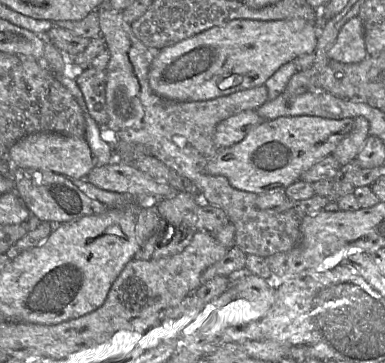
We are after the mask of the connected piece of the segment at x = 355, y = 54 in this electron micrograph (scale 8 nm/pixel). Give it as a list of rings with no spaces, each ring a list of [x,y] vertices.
[[[355,17],[340,30],[333,47],[328,51],[328,61],[358,63],[368,56],[361,20]]]

